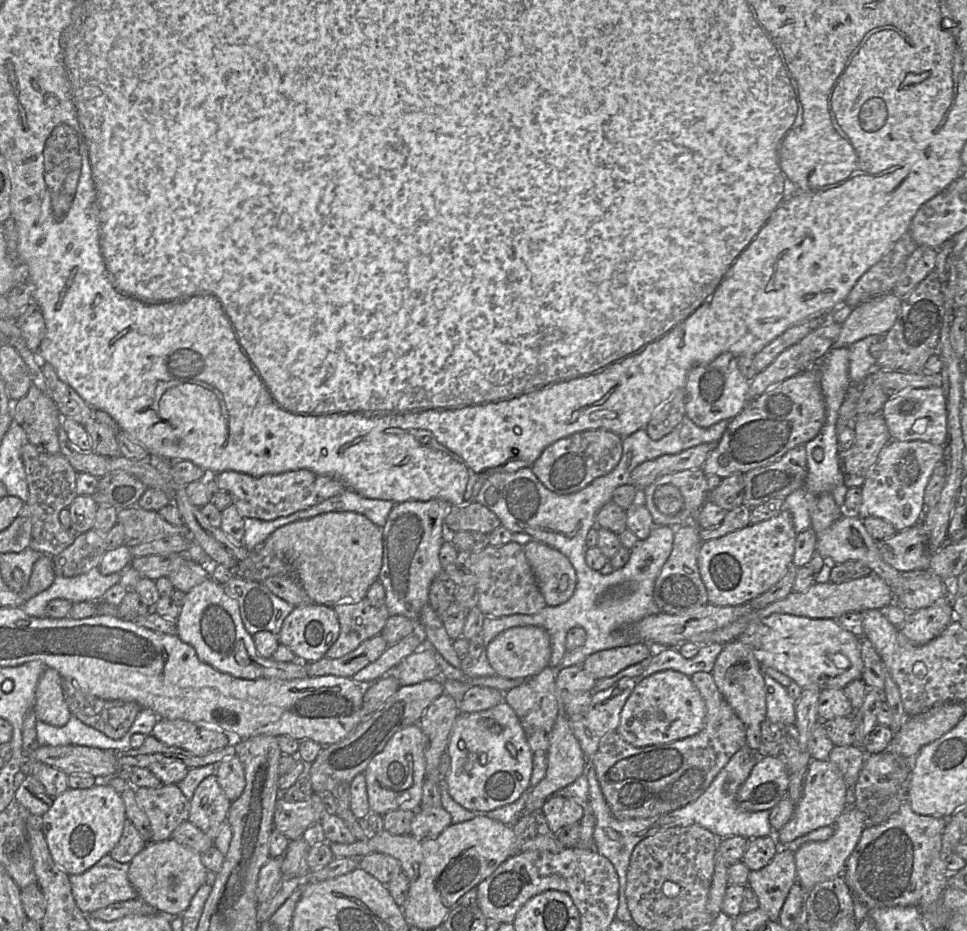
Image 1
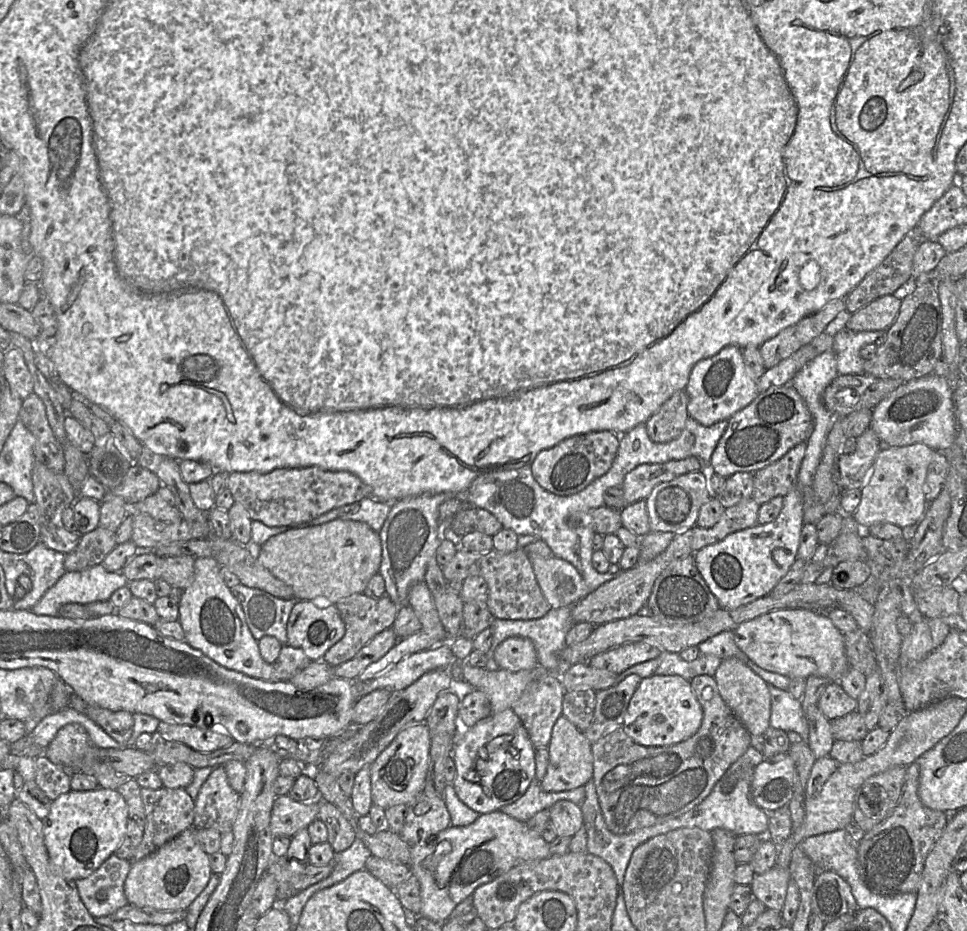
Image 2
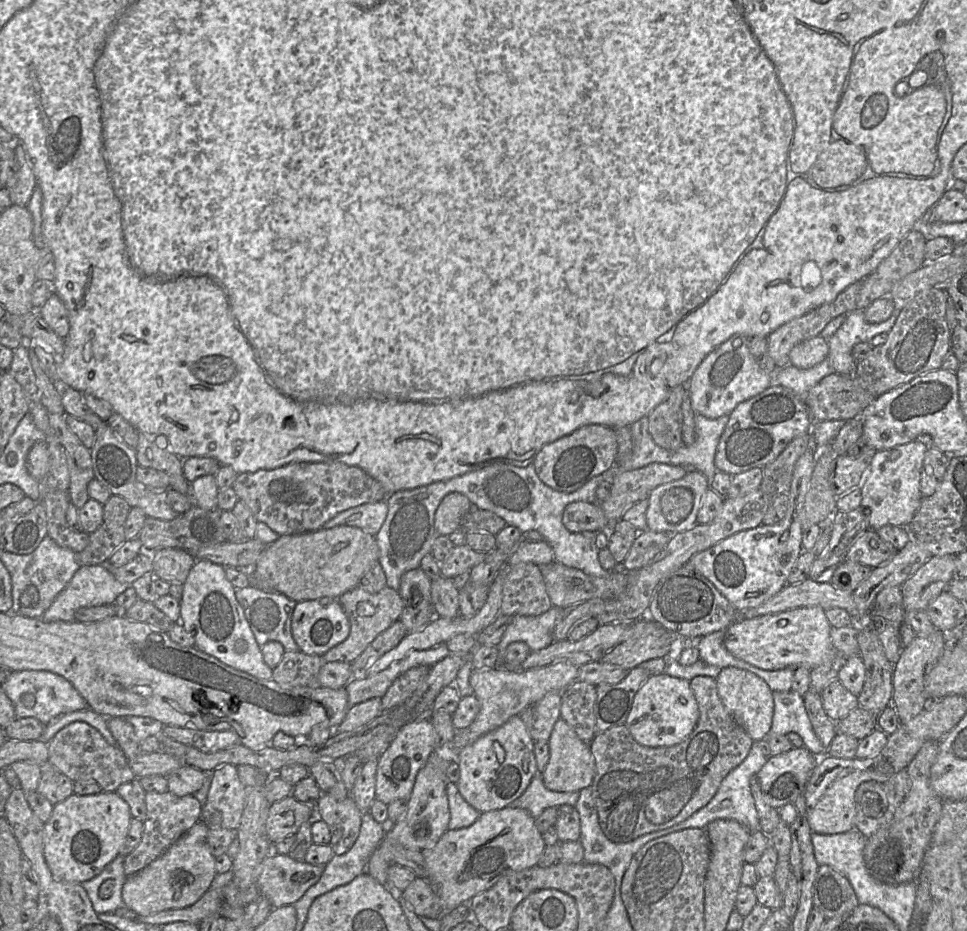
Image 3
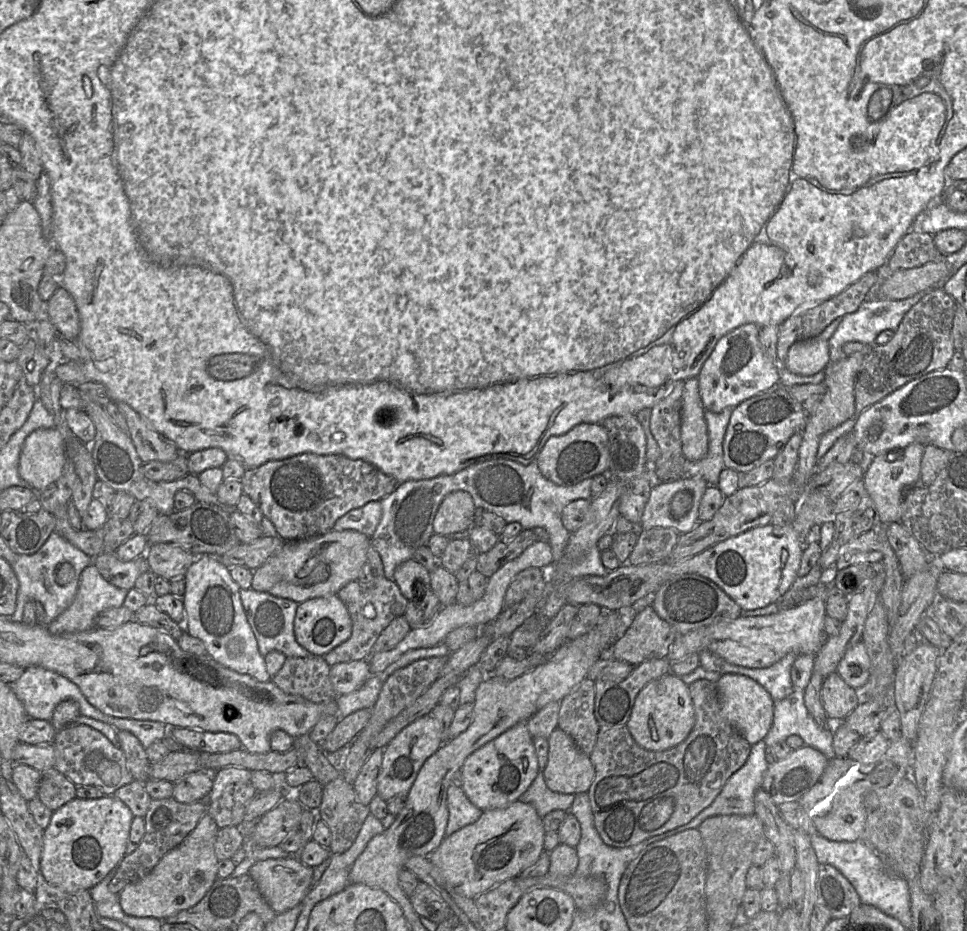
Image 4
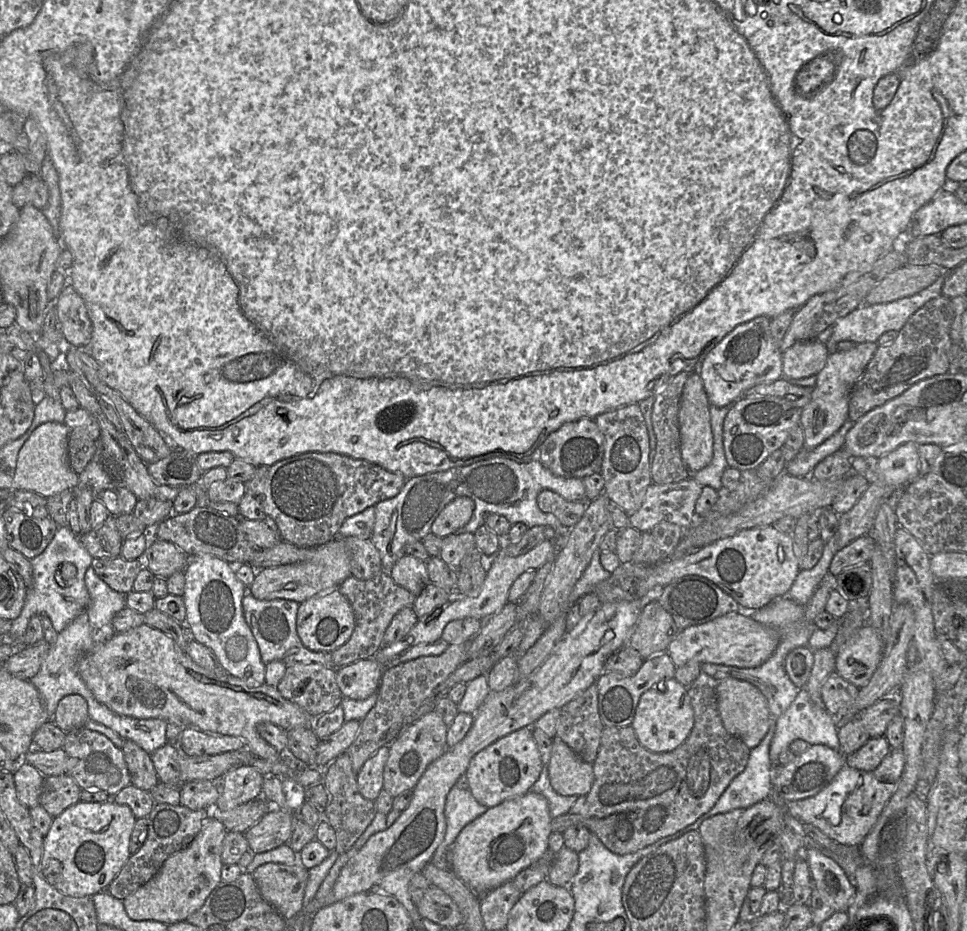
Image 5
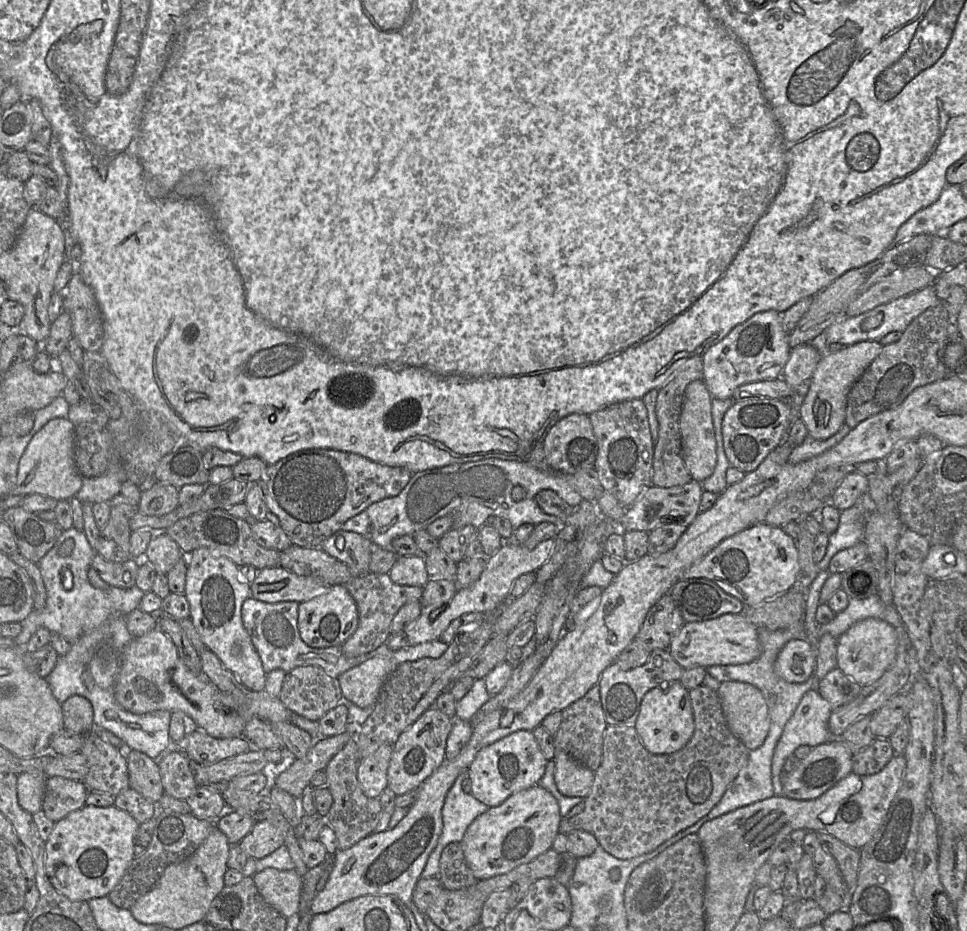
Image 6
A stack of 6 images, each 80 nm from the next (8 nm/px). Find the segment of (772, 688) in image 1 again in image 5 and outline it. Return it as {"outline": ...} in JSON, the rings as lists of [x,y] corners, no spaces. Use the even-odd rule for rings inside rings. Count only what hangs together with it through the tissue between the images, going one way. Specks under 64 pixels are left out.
{"outline":[[[801,689],[789,708],[776,720],[775,733],[770,743],[770,760],[772,766],[780,766],[780,754],[789,749],[789,745],[796,739],[806,741],[812,745],[826,745],[833,750],[839,750],[838,727],[835,718],[824,706],[814,704],[806,689]]]}

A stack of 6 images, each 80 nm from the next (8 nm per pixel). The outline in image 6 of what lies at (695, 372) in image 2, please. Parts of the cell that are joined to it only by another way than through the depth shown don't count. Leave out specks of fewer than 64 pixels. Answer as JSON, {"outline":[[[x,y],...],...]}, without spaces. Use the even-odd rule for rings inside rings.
{"outline":[[[775,310],[756,313],[744,323],[735,326],[702,356],[703,381],[712,397],[728,399],[741,385],[782,378],[791,352],[789,335],[783,330],[781,313]]]}

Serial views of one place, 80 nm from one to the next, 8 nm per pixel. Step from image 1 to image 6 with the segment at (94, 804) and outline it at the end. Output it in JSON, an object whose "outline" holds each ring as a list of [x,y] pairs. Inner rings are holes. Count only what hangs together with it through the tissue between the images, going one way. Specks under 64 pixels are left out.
{"outline":[[[85,804],[56,822],[45,842],[45,873],[52,886],[72,901],[107,896],[131,865],[139,823],[127,811],[112,805]]]}

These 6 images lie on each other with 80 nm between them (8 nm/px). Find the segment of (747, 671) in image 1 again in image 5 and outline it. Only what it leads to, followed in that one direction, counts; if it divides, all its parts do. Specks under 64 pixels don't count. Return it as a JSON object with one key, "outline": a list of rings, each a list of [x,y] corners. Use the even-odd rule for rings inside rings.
{"outline":[[[735,678],[719,681],[715,691],[718,710],[725,729],[740,739],[750,750],[756,748],[765,738],[771,725],[771,715],[765,696],[751,683]]]}

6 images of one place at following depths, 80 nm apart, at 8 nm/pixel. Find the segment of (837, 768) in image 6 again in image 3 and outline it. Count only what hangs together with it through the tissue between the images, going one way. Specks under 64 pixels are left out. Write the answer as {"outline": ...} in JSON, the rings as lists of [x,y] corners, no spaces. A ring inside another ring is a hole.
{"outline":[[[805,747],[792,748],[768,758],[756,775],[766,802],[775,809],[793,803],[800,793],[804,793],[808,778],[817,761],[818,758]]]}

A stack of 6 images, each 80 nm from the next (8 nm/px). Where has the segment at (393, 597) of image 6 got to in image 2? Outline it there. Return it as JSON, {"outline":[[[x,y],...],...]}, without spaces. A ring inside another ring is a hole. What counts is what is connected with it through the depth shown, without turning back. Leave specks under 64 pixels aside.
{"outline":[[[357,593],[339,600],[335,605],[344,622],[345,634],[326,651],[322,659],[332,667],[352,659],[378,633],[392,627],[399,610],[399,607],[386,594],[381,598],[372,598],[365,593]]]}

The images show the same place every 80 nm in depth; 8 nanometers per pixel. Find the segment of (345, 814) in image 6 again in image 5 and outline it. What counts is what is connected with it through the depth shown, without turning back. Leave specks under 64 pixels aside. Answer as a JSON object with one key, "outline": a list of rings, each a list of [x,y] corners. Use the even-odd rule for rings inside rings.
{"outline":[[[348,752],[338,756],[323,771],[323,784],[328,794],[328,803],[323,812],[325,820],[334,830],[336,837],[335,852],[338,855],[346,853],[362,835],[374,819],[377,810],[374,801],[361,795],[357,786],[357,774],[353,771]]]}

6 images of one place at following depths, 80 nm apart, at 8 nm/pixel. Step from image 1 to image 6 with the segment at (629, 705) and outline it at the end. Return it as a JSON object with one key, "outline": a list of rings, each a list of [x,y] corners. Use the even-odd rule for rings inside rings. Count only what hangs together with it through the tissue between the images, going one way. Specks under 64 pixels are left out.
{"outline":[[[680,681],[649,690],[640,704],[635,729],[643,746],[652,754],[672,754],[682,749],[694,733],[694,716],[687,690]]]}

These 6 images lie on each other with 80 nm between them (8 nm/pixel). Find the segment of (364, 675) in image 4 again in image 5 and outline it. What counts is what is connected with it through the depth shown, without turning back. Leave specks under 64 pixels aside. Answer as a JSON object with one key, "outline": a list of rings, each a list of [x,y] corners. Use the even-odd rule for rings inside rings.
{"outline":[[[363,659],[336,668],[336,683],[343,697],[363,700],[377,693],[385,670],[376,659]]]}

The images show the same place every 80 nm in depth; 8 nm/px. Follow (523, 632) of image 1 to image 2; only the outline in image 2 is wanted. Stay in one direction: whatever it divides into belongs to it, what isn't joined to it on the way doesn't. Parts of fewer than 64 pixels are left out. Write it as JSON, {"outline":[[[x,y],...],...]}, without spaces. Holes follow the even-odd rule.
{"outline":[[[509,637],[494,651],[494,659],[499,668],[512,672],[537,667],[538,659],[534,643],[526,637]]]}

